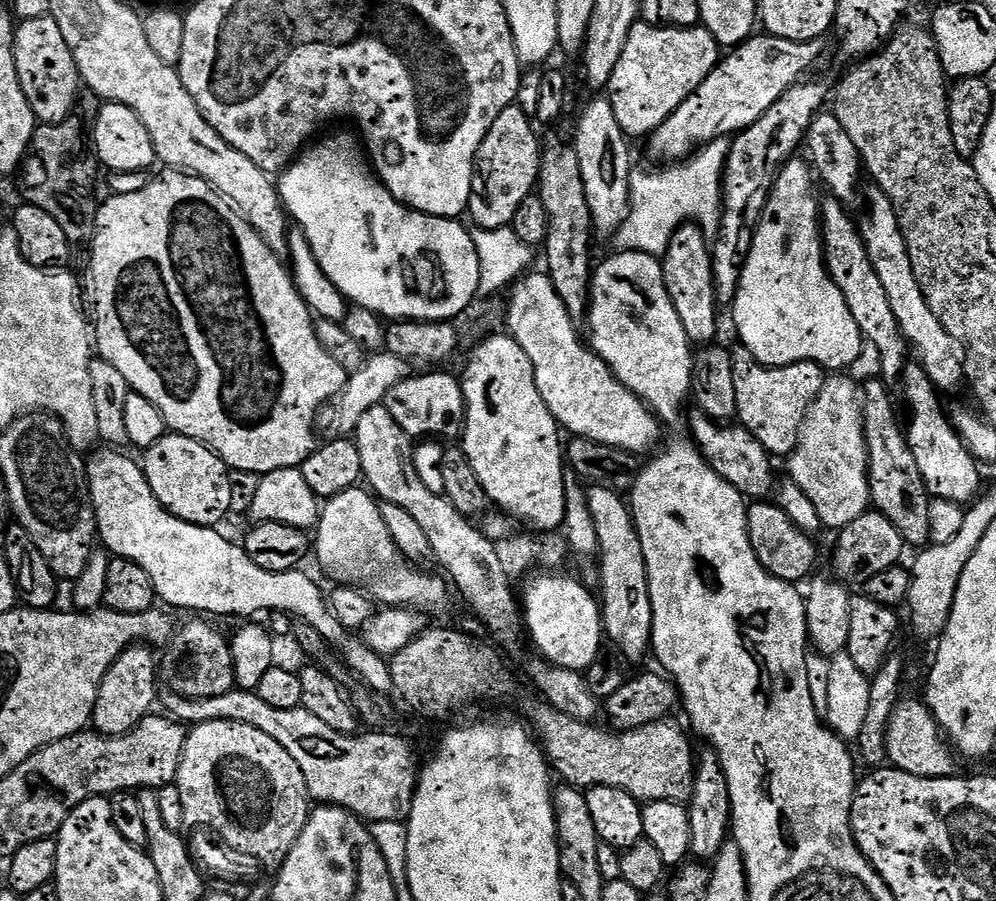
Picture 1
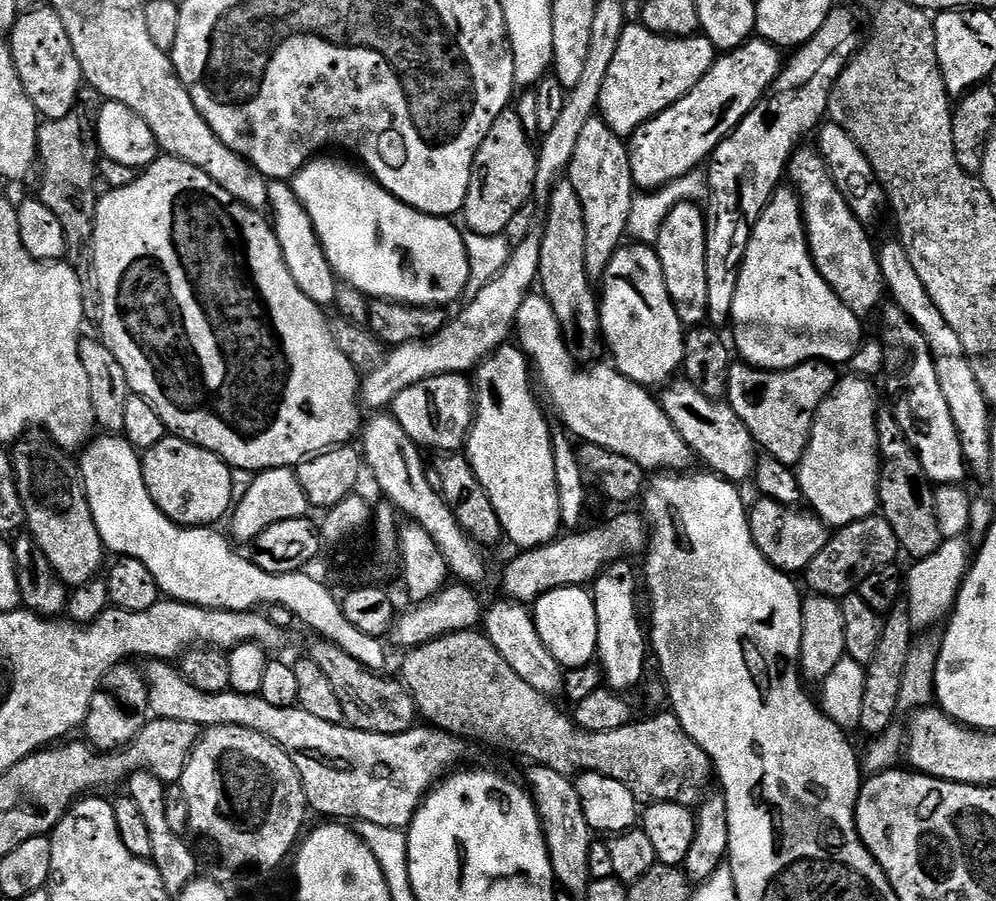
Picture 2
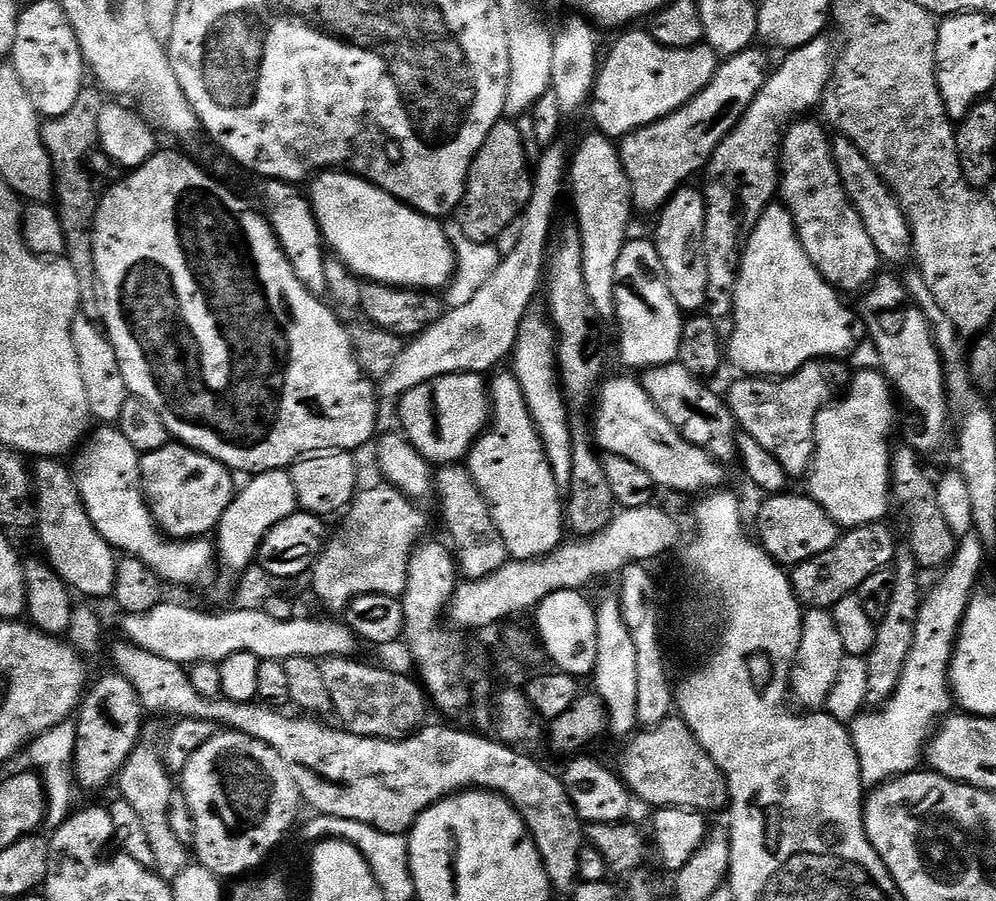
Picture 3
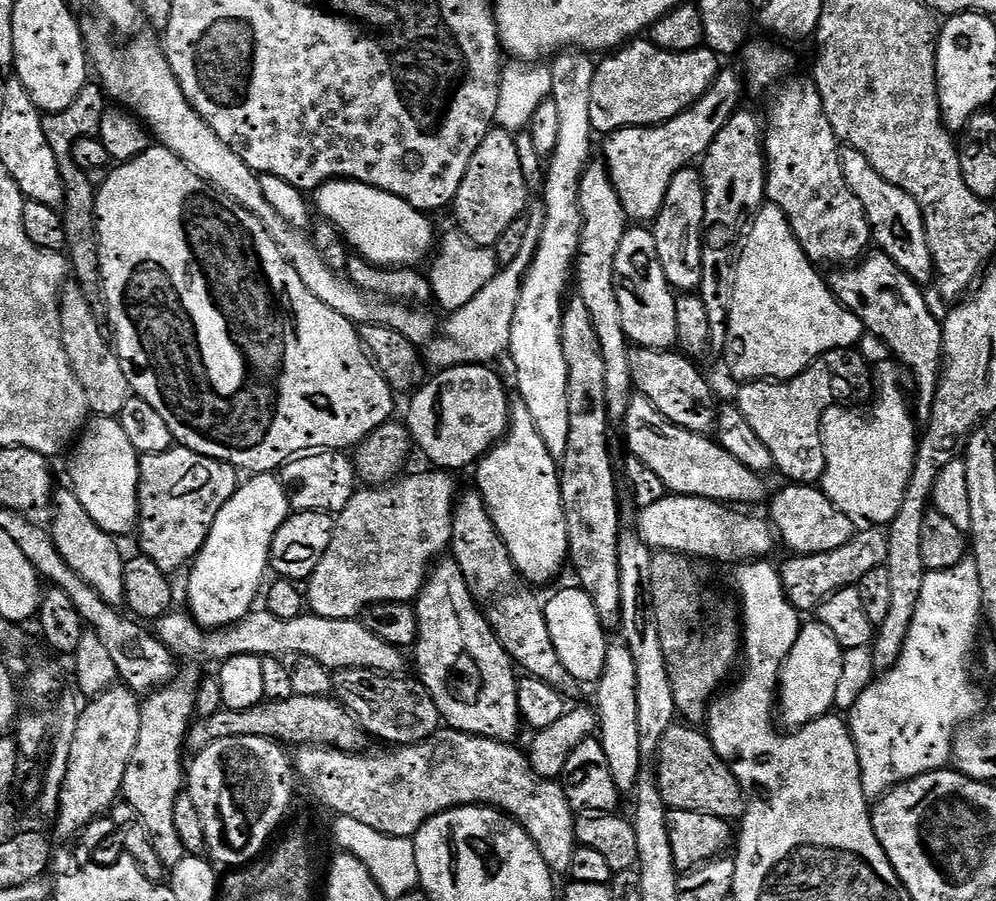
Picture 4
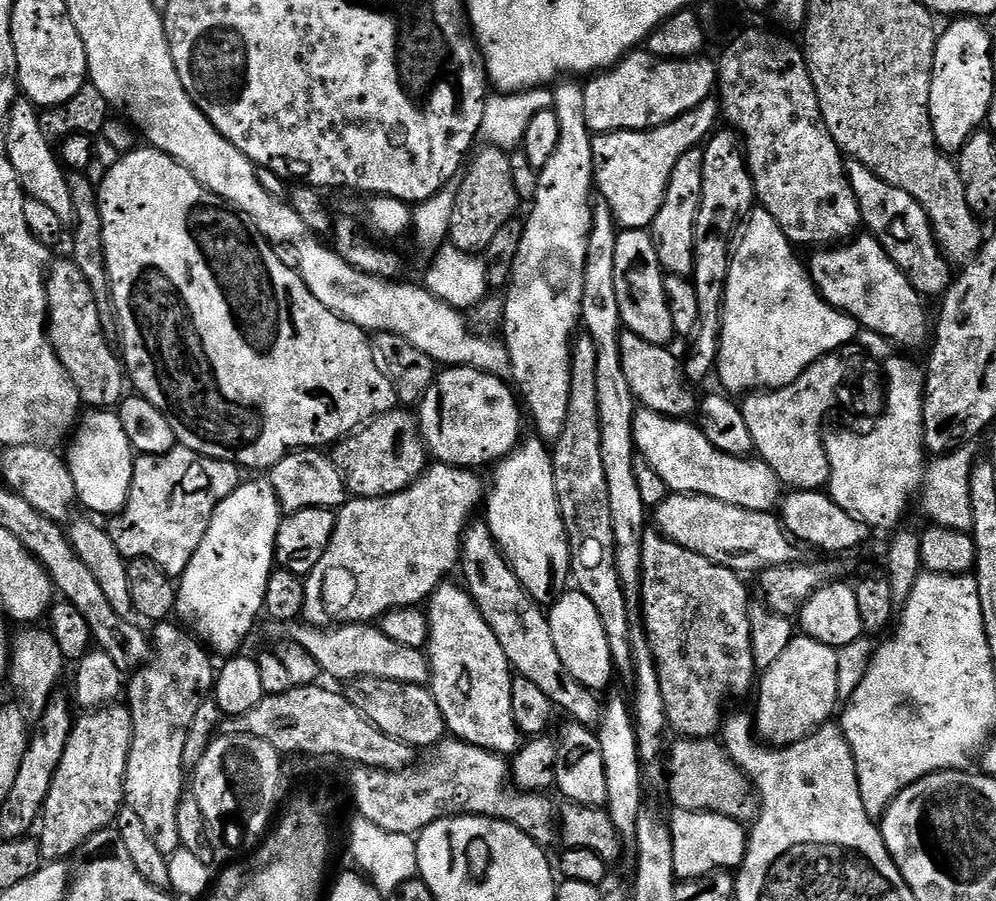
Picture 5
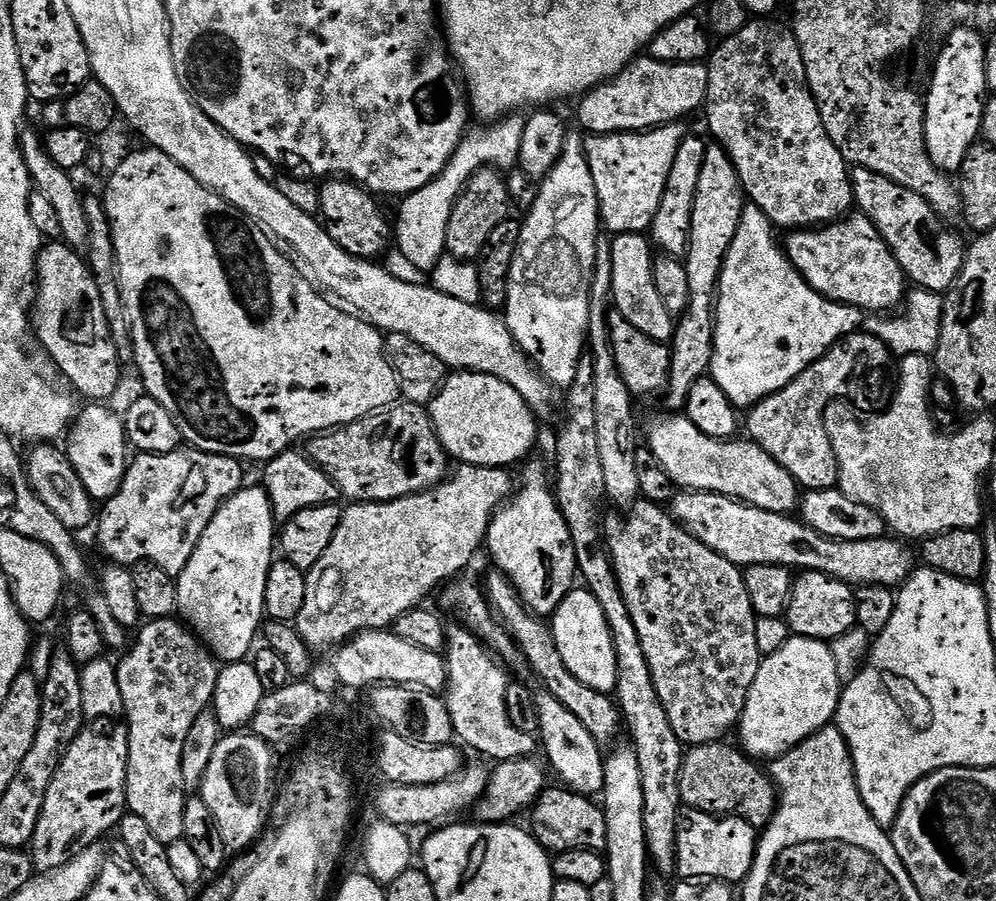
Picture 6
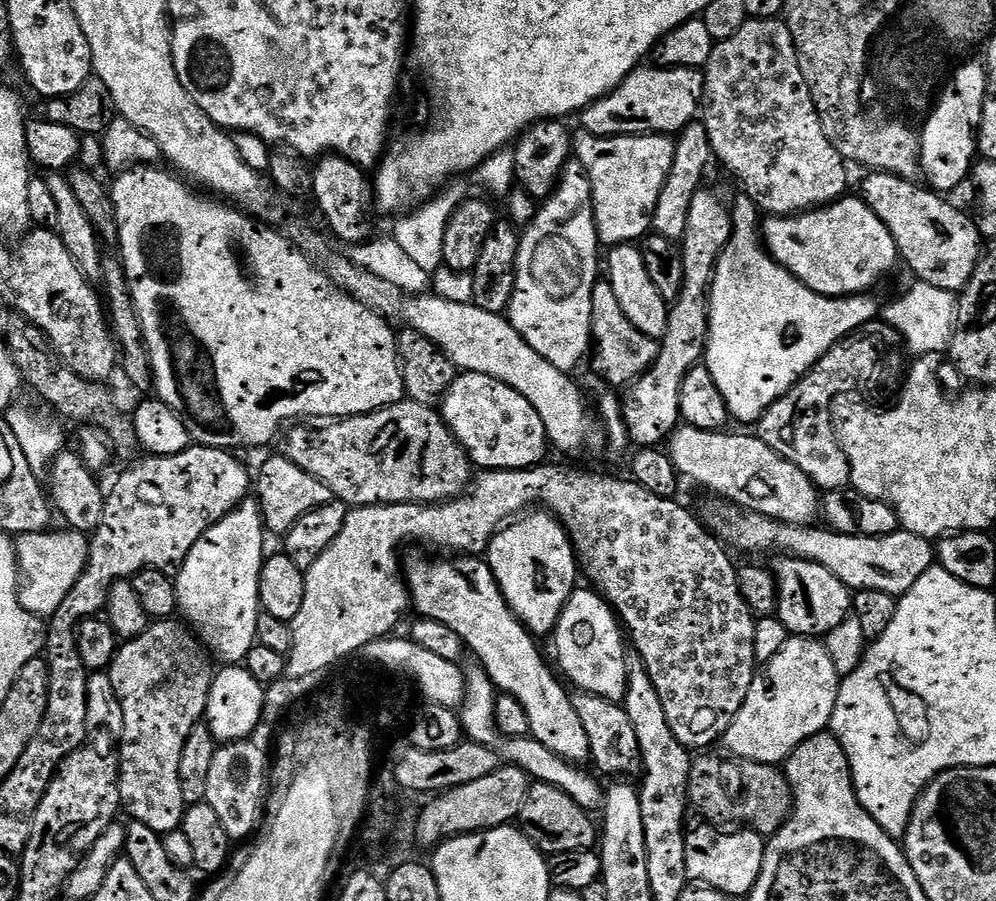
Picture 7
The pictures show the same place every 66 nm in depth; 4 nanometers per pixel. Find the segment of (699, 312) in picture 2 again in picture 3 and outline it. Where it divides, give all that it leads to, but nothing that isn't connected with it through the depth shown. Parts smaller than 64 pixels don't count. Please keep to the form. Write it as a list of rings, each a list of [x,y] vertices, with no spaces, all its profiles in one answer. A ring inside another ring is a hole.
[[[681,186],[676,193],[660,209],[656,220],[656,236],[654,243],[658,250],[658,258],[662,258],[662,266],[666,270],[666,278],[670,282],[670,294],[674,294],[674,302],[681,313],[696,314],[707,305],[706,286],[706,254],[704,247],[704,231],[706,230],[706,202],[703,191],[699,187]]]

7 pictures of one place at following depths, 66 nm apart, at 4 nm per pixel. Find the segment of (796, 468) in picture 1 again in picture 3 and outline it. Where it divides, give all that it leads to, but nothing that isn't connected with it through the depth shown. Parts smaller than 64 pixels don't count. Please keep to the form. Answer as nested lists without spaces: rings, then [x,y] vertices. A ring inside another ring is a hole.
[[[857,371],[854,376],[852,393],[845,400],[829,403],[818,414],[816,458],[806,477],[807,495],[822,505],[844,530],[883,521],[888,507],[894,504],[894,448],[888,445],[892,427],[898,424],[894,392],[883,371]]]

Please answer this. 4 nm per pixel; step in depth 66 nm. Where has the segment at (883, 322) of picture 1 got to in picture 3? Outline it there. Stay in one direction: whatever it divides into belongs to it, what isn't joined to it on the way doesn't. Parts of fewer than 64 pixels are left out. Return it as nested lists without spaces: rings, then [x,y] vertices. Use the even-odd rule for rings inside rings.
[[[812,118],[797,119],[784,133],[778,196],[794,218],[798,238],[820,277],[841,294],[860,294],[881,271],[882,257],[874,242],[870,242],[870,234],[866,234],[866,226],[862,226],[862,218],[842,186],[832,157],[832,140],[824,133],[825,125],[819,119],[808,119]]]

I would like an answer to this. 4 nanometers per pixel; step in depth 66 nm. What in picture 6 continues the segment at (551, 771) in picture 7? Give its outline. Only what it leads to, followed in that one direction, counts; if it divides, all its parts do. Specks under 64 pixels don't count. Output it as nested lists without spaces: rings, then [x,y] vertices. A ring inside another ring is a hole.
[[[455,627],[448,628],[446,649],[448,665],[446,703],[450,720],[453,722],[455,739],[465,749],[473,748],[474,751],[489,756],[492,762],[526,760],[535,757],[538,752],[537,737],[522,734],[522,730],[518,730],[518,726],[510,722],[510,714],[506,710],[504,699],[510,677],[504,673],[505,665],[501,663],[496,653],[469,628]]]

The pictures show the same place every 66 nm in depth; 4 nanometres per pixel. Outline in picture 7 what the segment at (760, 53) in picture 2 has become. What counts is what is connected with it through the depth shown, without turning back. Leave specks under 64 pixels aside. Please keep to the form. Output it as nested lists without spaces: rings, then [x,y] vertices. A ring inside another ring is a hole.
[[[583,130],[574,136],[574,156],[588,172],[596,232],[604,246],[631,244],[649,235],[652,215],[674,162],[676,141],[668,134],[595,136]]]

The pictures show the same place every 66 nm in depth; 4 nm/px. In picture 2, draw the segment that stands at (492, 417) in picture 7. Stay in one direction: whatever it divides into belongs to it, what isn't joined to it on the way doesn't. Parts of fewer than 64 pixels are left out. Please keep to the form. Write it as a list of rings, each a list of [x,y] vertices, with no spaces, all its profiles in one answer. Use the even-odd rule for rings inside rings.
[[[454,373],[427,377],[402,390],[390,405],[390,412],[421,449],[437,448],[435,451],[440,454],[460,452],[465,447],[476,414],[473,381],[467,375]]]

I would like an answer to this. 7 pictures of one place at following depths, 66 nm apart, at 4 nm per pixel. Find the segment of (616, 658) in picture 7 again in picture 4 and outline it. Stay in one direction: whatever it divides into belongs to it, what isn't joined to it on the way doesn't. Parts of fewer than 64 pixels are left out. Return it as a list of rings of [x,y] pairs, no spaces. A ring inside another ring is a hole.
[[[579,586],[564,588],[553,594],[544,604],[546,622],[550,626],[550,638],[558,642],[562,666],[570,670],[577,678],[592,676],[598,678],[606,666],[609,637],[606,638],[606,629],[598,618],[598,610],[594,610],[594,602],[580,589]]]

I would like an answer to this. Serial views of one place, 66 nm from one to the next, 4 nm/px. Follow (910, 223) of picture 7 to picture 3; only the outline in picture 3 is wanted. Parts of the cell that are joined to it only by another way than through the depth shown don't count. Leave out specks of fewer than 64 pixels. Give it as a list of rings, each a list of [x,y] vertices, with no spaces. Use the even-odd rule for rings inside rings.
[[[837,135],[832,140],[832,157],[842,178],[842,186],[858,210],[862,226],[866,226],[866,234],[870,234],[870,242],[874,242],[880,257],[885,261],[893,260],[896,264],[909,259],[912,256],[912,231],[891,188],[873,170],[868,159],[858,150],[858,146],[854,146],[854,142],[850,142],[846,137]]]

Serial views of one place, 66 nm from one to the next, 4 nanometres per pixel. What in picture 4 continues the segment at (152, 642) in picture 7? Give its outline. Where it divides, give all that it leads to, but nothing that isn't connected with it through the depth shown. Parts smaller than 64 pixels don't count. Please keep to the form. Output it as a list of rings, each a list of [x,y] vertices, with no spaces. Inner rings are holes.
[[[181,671],[171,684],[143,697],[142,730],[138,730],[138,746],[134,746],[130,766],[126,766],[122,789],[123,799],[138,810],[138,818],[150,834],[150,843],[168,870],[178,866],[186,854],[174,827],[174,802],[178,802],[186,784],[186,741],[196,716],[196,689],[201,679],[201,673]]]

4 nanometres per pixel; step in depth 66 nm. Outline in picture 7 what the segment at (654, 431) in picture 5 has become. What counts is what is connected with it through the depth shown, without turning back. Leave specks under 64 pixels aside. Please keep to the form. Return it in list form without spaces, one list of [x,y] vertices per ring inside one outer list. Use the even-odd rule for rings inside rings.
[[[680,426],[672,433],[671,444],[670,455],[672,461],[676,471],[685,481],[693,480],[694,483],[701,484],[702,487],[709,488],[712,492],[717,492],[718,495],[724,496],[720,498],[735,504],[737,508],[757,512],[787,524],[807,525],[811,525],[815,521],[812,519],[815,516],[817,519],[818,513],[821,511],[822,496],[812,485],[810,478],[806,478],[806,474],[802,474],[802,470],[798,470],[798,466],[794,466],[794,462],[782,458],[774,449],[766,446],[766,442],[762,442],[759,435],[731,436],[728,430],[707,432],[706,430]]]

